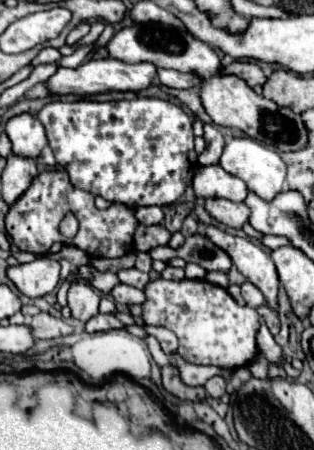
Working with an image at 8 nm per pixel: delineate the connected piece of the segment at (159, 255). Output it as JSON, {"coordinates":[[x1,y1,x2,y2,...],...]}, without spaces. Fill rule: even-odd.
{"coordinates":[[192,235,186,239,186,243,180,249,170,249,170,247,158,247,150,251,152,259,162,259,168,261,172,257,182,257,188,263,196,263,204,267,206,271,222,271,228,273,232,267,230,257,216,247,208,237,204,235]]}

